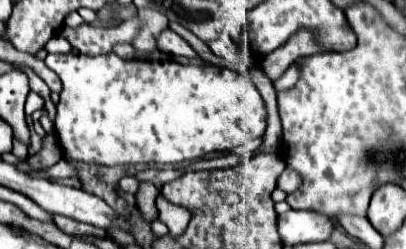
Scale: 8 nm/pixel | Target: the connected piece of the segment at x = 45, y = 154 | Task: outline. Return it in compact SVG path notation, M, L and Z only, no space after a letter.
M50 133L43 137L43 147L38 155L28 157L28 163L33 167L51 167L61 159L61 149L55 134Z

